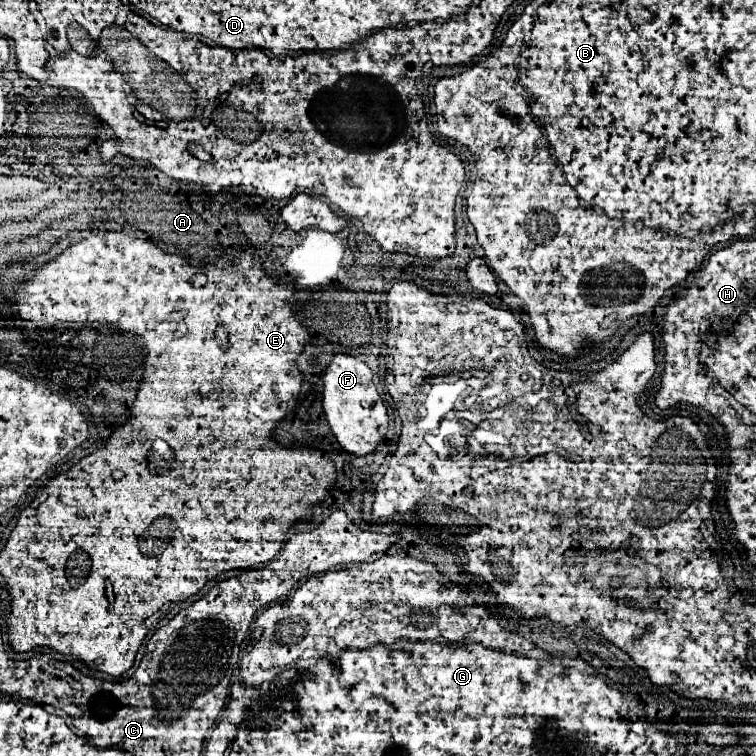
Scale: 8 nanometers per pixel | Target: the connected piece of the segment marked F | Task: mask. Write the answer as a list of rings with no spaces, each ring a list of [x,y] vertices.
[[[337,353],[323,375],[323,413],[339,445],[355,455],[377,449],[387,433],[387,409],[373,385],[371,369],[353,355]]]

